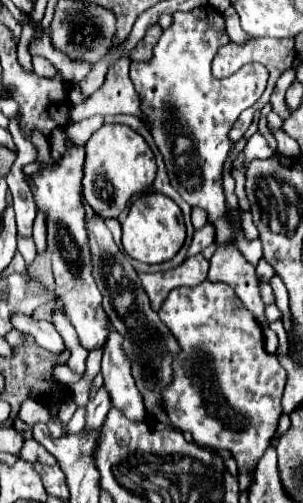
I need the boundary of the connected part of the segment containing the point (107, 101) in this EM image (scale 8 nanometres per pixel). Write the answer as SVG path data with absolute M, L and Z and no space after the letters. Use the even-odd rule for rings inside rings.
M122 56L116 64L110 66L104 86L98 92L94 92L84 104L70 108L74 122L80 122L94 114L102 114L102 116L132 114L132 116L140 118L142 124L148 126L148 122L140 110L140 98L128 76L128 64L130 64L130 58Z

